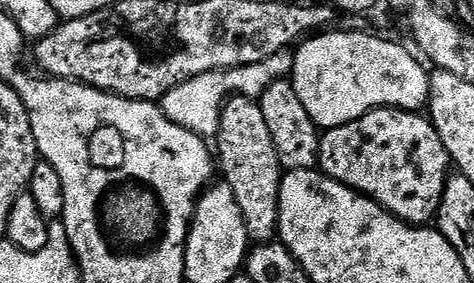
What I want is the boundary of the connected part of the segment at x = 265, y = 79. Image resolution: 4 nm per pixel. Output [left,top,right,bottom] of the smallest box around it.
[161,51,295,138]

